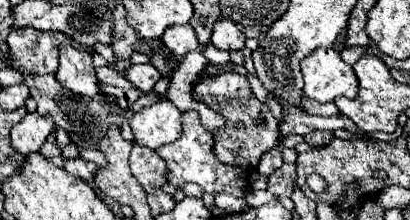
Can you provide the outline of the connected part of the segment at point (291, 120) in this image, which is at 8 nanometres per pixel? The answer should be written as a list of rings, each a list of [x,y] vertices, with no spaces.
[[[284,107],[284,118],[280,123],[280,140],[292,135],[304,135],[315,130],[336,131],[336,129],[348,129],[350,133],[356,133],[358,127],[344,115],[340,117],[312,117],[308,113],[300,113],[300,109]]]

